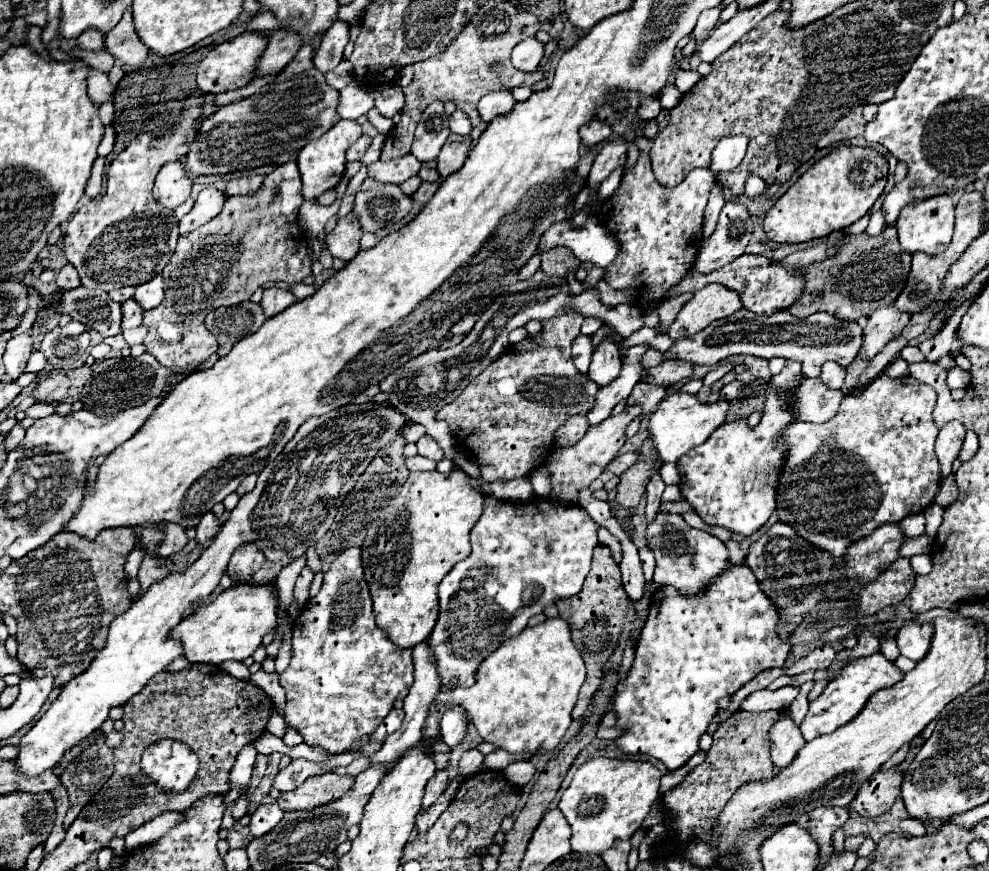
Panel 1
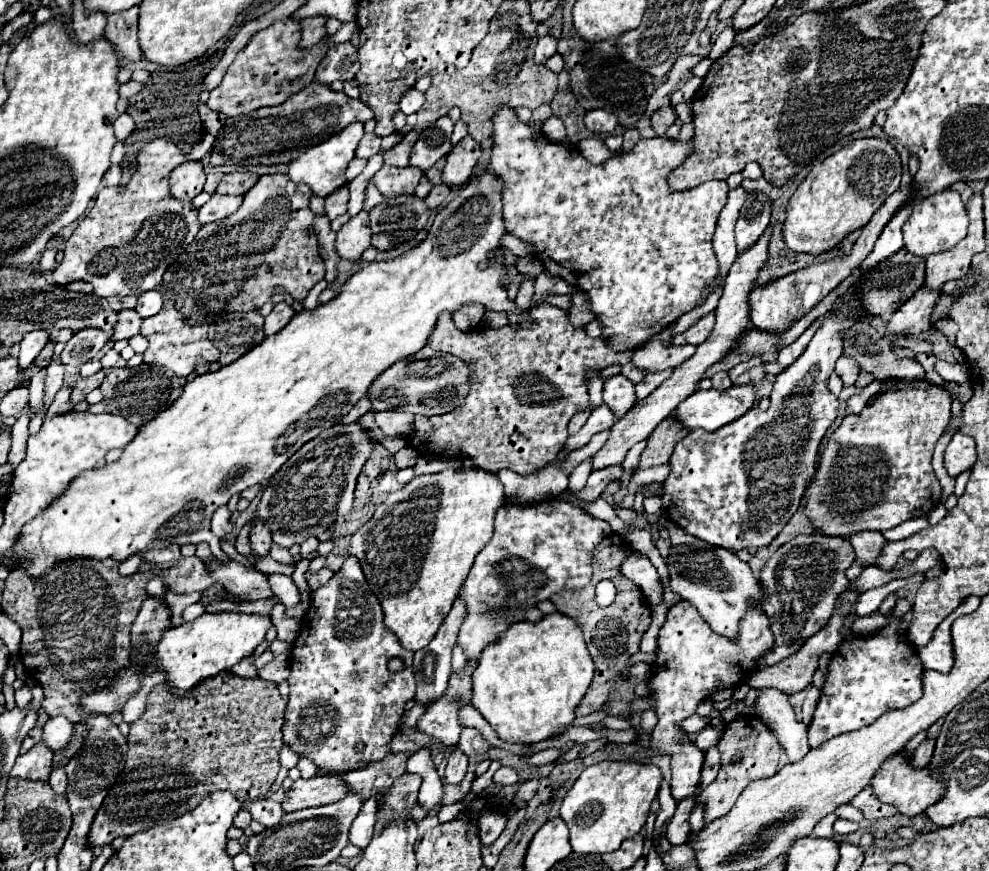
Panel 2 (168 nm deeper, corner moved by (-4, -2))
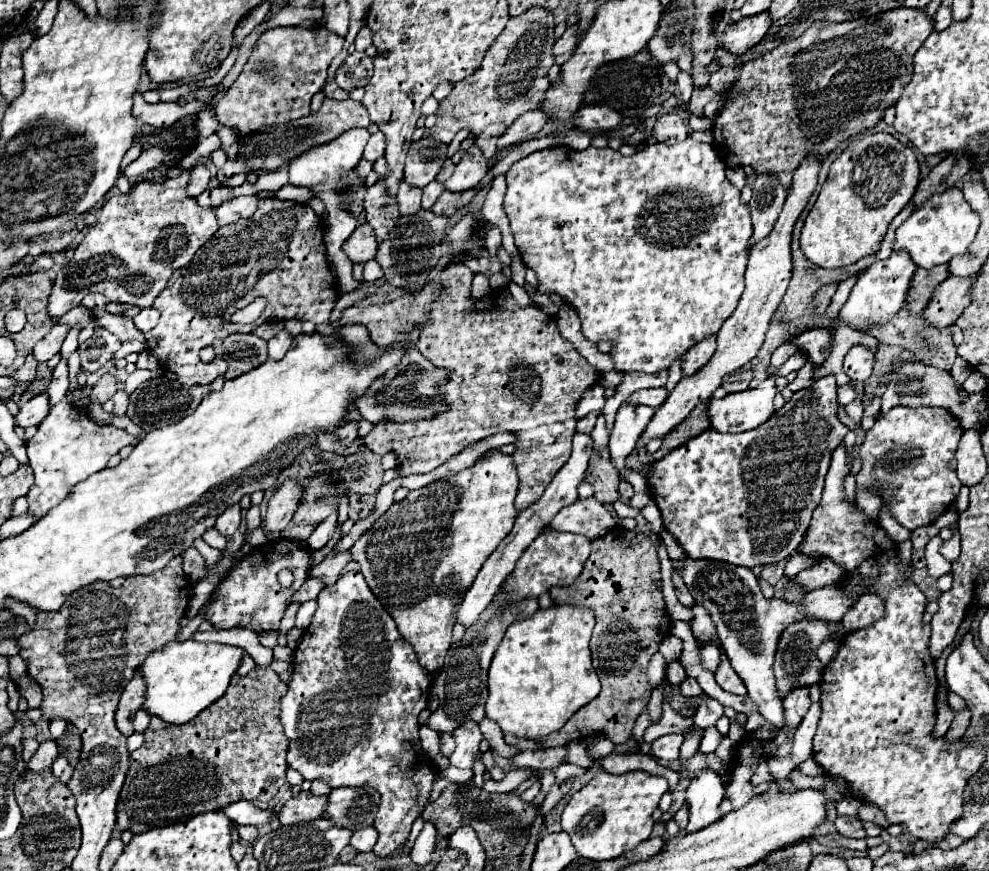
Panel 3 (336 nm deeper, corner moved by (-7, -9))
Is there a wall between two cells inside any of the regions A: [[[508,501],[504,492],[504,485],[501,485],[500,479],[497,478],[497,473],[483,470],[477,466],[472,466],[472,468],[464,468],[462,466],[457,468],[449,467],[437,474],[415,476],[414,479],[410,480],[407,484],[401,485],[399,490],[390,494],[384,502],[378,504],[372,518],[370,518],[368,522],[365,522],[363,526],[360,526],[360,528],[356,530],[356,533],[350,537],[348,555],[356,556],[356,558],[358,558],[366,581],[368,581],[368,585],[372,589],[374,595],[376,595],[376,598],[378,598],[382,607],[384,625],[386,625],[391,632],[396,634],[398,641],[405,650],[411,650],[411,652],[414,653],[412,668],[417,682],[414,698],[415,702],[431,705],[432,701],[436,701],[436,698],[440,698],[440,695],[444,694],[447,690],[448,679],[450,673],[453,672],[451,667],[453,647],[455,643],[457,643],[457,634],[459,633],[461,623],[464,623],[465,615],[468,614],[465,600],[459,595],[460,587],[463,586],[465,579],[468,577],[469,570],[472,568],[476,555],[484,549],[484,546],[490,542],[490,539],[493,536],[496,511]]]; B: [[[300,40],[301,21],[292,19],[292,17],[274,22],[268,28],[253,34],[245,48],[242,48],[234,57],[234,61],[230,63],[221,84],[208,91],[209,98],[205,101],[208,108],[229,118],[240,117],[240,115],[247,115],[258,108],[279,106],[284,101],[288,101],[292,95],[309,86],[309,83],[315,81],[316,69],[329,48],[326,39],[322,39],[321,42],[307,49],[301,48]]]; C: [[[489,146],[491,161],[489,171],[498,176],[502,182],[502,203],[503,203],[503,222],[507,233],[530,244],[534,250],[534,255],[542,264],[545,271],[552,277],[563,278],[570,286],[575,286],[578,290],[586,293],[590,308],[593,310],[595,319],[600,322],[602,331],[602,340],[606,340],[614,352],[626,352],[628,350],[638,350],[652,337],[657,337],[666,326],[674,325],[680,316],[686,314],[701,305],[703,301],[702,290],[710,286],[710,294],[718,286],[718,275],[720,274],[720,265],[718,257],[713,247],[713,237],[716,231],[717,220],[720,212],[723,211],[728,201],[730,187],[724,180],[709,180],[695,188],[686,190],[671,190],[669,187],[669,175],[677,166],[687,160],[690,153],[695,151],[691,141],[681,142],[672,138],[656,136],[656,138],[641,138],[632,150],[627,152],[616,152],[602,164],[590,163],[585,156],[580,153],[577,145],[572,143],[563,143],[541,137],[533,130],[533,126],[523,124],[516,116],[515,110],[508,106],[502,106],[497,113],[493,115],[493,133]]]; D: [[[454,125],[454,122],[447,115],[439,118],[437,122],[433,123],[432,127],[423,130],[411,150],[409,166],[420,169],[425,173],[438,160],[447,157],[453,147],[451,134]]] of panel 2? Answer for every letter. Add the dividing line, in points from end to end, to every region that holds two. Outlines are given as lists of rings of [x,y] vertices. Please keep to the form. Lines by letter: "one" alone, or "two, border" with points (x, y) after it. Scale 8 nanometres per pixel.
A: two, border (458, 594), (453, 599), (451, 607), (438, 626), (434, 637), (424, 647), (414, 653)
B: one
C: one
D: one

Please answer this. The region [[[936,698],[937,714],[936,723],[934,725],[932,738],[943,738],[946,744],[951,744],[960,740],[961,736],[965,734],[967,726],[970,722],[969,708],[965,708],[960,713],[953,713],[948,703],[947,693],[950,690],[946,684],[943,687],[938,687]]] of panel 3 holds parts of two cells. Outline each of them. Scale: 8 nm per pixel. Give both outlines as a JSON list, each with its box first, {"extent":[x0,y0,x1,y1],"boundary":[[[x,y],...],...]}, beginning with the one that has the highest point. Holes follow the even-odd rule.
[{"extent":[931,684,954,738],"boundary":[[[946,684],[943,687],[938,687],[936,698],[937,714],[936,723],[934,725],[933,732],[931,733],[932,738],[942,738],[945,733],[949,731],[951,723],[953,723],[954,716],[953,710],[950,708],[948,703],[947,693],[950,690]]]},{"extent":[943,708,970,744],"boundary":[[[965,708],[964,711],[956,713],[953,719],[953,723],[949,727],[944,735],[943,740],[946,741],[946,744],[951,744],[957,740],[960,740],[961,736],[965,734],[967,726],[970,722],[970,711],[969,708]]]}]

